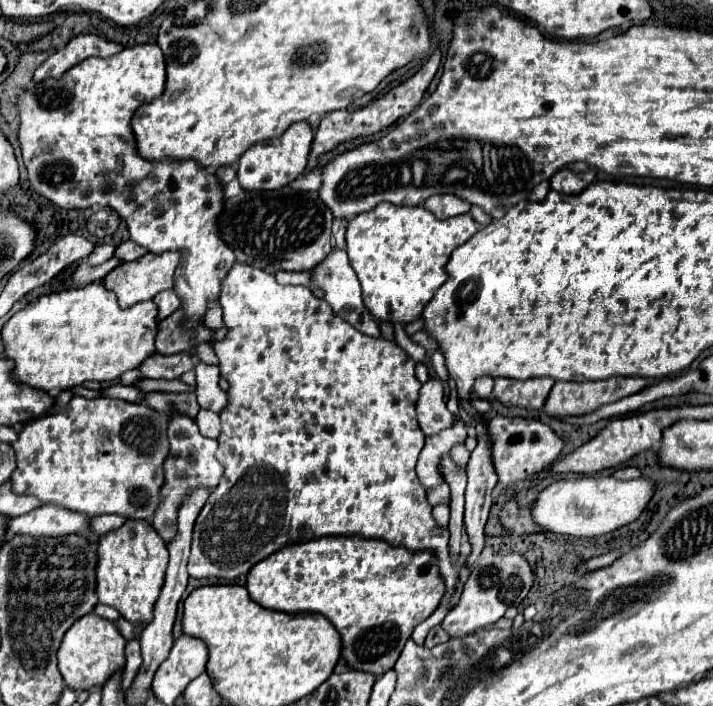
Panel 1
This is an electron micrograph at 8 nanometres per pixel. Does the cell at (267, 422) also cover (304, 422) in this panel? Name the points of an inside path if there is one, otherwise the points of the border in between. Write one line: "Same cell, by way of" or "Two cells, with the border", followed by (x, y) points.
Same cell, by way of (284, 422)

